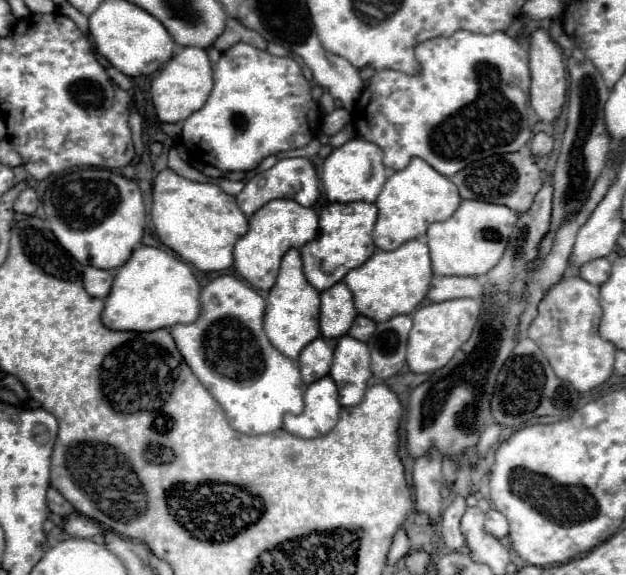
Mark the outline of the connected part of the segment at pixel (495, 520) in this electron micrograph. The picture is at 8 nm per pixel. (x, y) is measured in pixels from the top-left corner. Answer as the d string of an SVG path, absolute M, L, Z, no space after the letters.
M489 509L487 515L485 515L485 531L491 533L493 537L497 537L497 539L505 539L509 535L507 519L499 511Z

